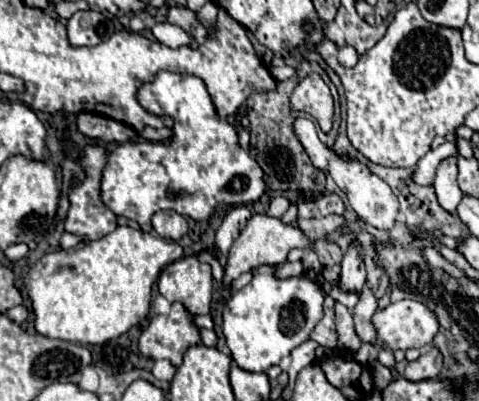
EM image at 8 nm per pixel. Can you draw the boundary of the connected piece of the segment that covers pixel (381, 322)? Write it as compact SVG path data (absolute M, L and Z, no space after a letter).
M397 301L397 303L387 305L385 309L377 309L375 315L371 317L371 323L377 331L377 339L383 345L387 345L391 351L397 351L397 349L407 351L411 347L421 349L425 343L433 341L439 329L435 313L431 313L425 305L419 305L419 301Z

